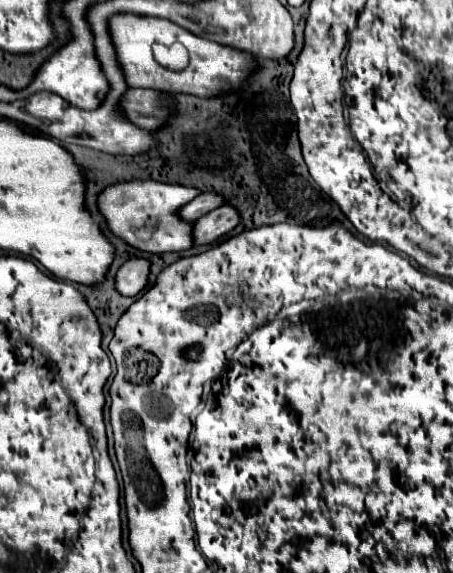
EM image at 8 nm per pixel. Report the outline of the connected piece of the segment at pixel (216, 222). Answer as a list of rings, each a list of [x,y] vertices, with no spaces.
[[[229,205],[217,207],[209,211],[205,217],[199,217],[193,223],[191,235],[193,235],[193,245],[207,245],[219,239],[221,235],[229,233],[239,225],[239,213],[237,209],[231,209]]]

